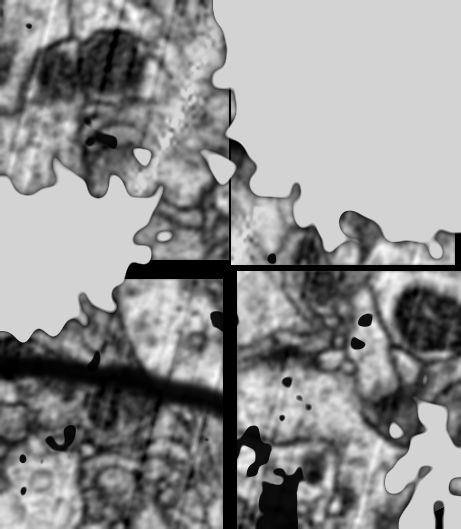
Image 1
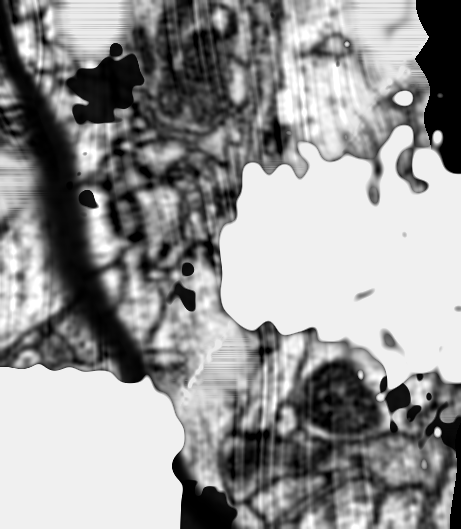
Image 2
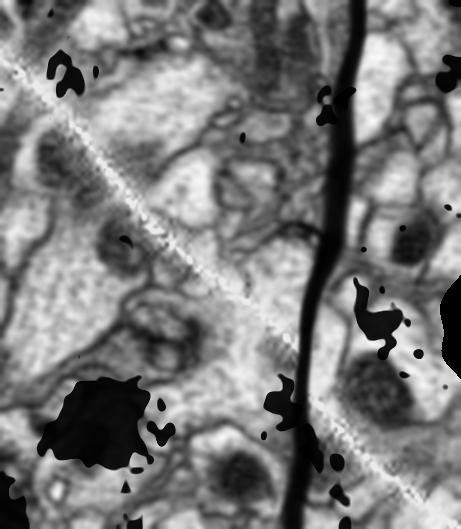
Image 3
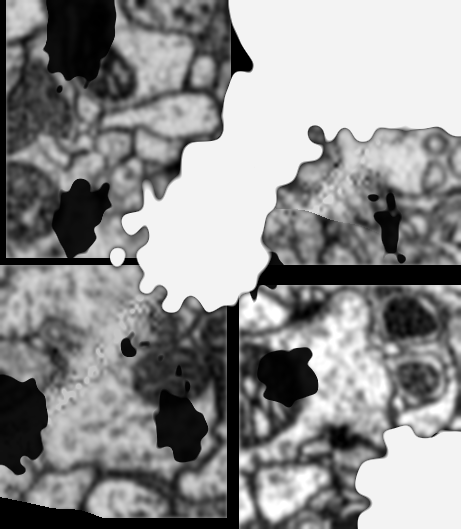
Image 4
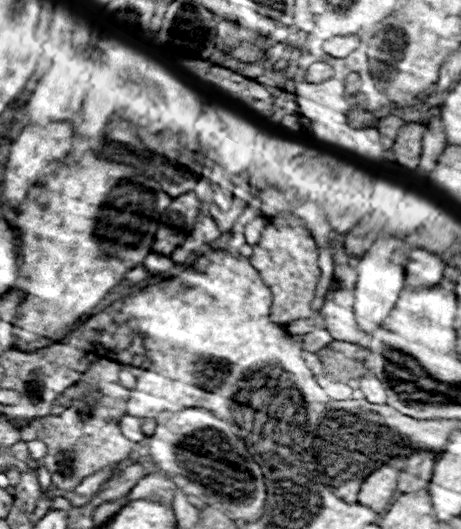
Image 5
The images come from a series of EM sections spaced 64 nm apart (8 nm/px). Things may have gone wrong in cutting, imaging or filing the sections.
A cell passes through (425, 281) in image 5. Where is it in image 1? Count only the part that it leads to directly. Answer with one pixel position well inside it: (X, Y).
(344, 251)

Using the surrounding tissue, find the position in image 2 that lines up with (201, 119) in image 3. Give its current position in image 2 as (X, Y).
(103, 145)

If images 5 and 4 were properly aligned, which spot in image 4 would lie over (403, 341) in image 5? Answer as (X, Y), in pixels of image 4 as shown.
(144, 81)

